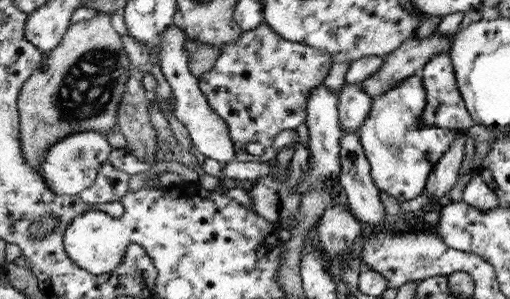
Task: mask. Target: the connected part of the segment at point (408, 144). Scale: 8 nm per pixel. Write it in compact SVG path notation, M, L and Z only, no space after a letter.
M417 74L410 78L411 90L388 90L372 99L368 117L357 130L362 148L370 162L374 183L382 192L397 198L399 202L423 195L433 167L452 147L458 129L433 128L424 124L422 114L427 106L427 89Z

